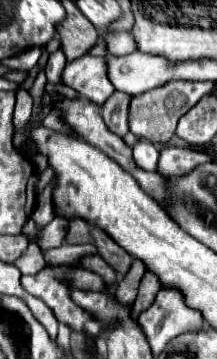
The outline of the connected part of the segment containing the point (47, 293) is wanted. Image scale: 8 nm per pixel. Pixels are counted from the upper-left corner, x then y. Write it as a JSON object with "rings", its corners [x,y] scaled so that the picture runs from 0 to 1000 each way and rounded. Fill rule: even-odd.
{"rings":[[[212,738],[166,766],[101,766],[92,788],[138,822],[194,833],[249,866],[276,900],[313,905],[332,922],[387,922],[387,905],[424,889],[424,877],[406,877],[378,855],[350,855],[350,844],[332,844],[313,799],[267,788],[276,766],[313,766],[304,749],[313,738]]]}

